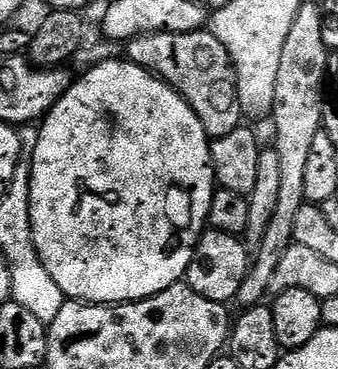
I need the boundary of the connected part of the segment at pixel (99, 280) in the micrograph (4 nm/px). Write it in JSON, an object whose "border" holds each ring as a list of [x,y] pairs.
{"border":[[[128,59],[120,60],[102,60],[102,65],[97,65],[94,69],[89,69],[81,78],[74,80],[63,96],[57,100],[52,109],[45,114],[37,129],[37,144],[32,146],[33,153],[33,169],[28,170],[29,174],[29,210],[31,211],[31,231],[33,232],[33,242],[37,248],[39,259],[43,263],[43,267],[47,267],[47,271],[51,274],[51,279],[55,279],[55,283],[59,283],[59,291],[63,291],[66,298],[74,301],[84,301],[91,305],[124,305],[134,301],[141,301],[145,297],[154,297],[157,293],[162,293],[167,287],[178,284],[184,278],[185,272],[189,269],[189,264],[193,258],[193,252],[197,246],[197,240],[200,239],[202,233],[207,228],[209,212],[211,211],[211,199],[215,192],[215,178],[213,175],[213,151],[211,148],[211,139],[205,133],[205,128],[200,119],[195,115],[193,108],[184,101],[171,88],[165,84],[160,77],[153,76],[148,73],[143,67],[133,64]]]}

